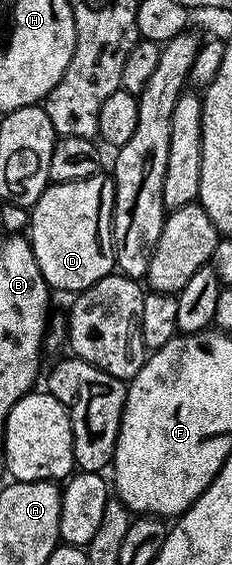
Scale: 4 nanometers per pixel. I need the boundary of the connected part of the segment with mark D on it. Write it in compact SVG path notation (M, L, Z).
M97 174L90 178L82 178L74 182L55 182L49 183L44 189L43 194L38 198L36 204L30 208L30 239L32 241L32 249L34 250L34 258L38 262L38 266L42 270L42 278L47 282L49 289L60 292L72 292L71 294L79 294L87 290L90 286L94 286L94 282L98 282L102 278L113 275L116 268L116 249L112 243L112 216L116 212L116 182L111 175Z

